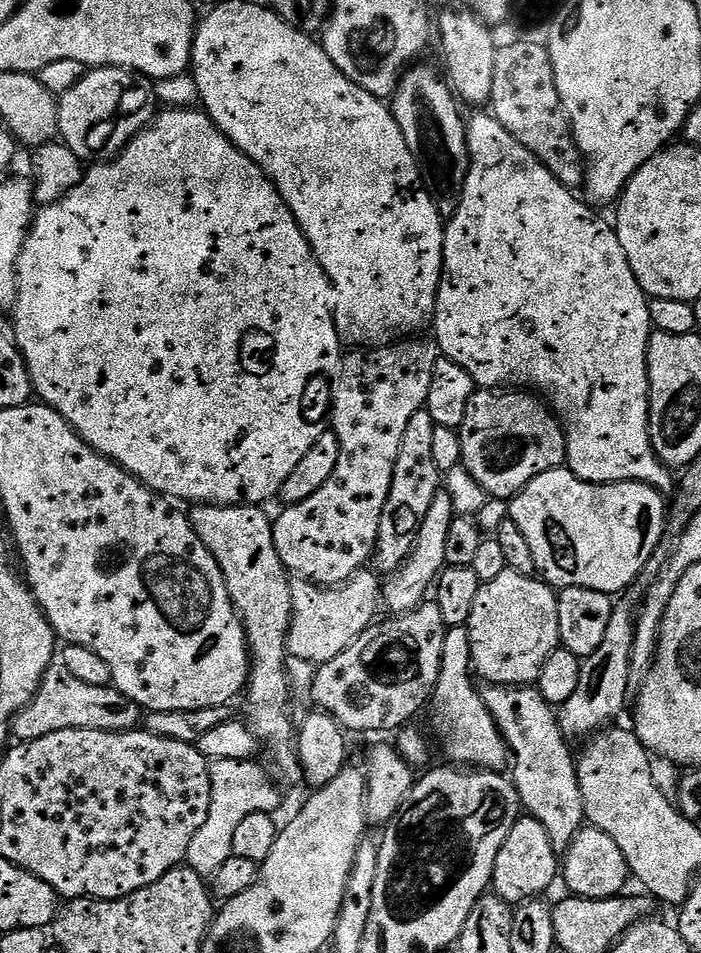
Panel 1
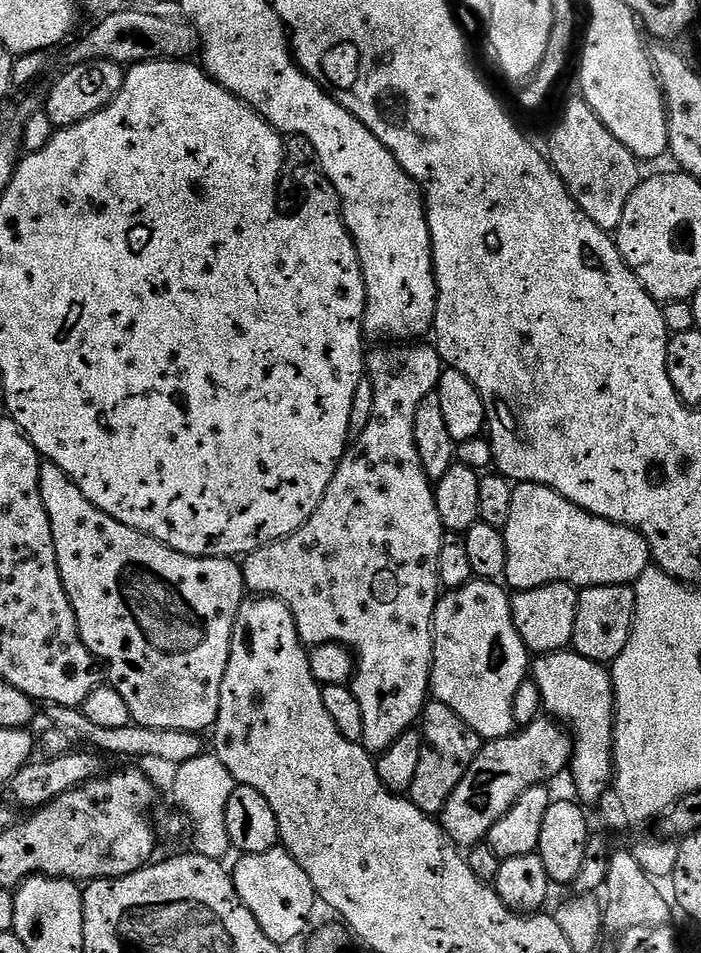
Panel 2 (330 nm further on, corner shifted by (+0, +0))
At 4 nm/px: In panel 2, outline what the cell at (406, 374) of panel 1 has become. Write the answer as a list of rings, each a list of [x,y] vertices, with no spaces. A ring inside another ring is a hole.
[[[405,342],[395,346],[376,346],[366,356],[366,378],[374,386],[374,414],[370,414],[370,423],[360,436],[349,443],[347,452],[340,459],[338,470],[322,498],[318,502],[318,510],[310,514],[310,518],[294,534],[281,540],[270,542],[249,556],[243,557],[244,587],[249,593],[257,597],[272,596],[276,600],[283,600],[284,605],[296,623],[300,635],[300,643],[305,646],[318,644],[340,644],[348,649],[355,659],[355,673],[351,678],[350,687],[354,698],[358,698],[358,706],[362,706],[362,726],[364,739],[362,741],[367,752],[379,754],[386,751],[402,733],[409,731],[421,719],[424,705],[430,699],[430,673],[432,670],[432,619],[436,609],[436,601],[442,595],[440,579],[438,578],[438,550],[442,546],[445,528],[442,518],[438,518],[438,506],[433,481],[422,470],[422,458],[418,458],[418,446],[414,442],[414,414],[418,414],[418,406],[422,406],[422,398],[435,392],[442,361],[435,347],[428,342]]]

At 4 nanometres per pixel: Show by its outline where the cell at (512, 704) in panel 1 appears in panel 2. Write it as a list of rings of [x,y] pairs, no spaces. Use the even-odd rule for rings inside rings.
[[[473,579],[471,584],[445,591],[436,601],[432,619],[431,695],[450,706],[484,742],[517,731],[514,694],[530,676],[530,653],[514,626],[509,593],[500,586]]]

